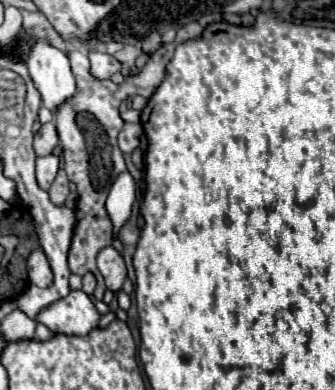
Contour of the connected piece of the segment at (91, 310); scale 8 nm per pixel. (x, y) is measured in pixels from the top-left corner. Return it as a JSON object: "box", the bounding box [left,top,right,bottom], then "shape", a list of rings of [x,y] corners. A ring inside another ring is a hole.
{"box":[35,291,99,335],"shape":[[[71,291],[67,297],[41,309],[35,321],[47,325],[53,333],[87,335],[99,325],[99,317],[99,311],[85,291]]]}

